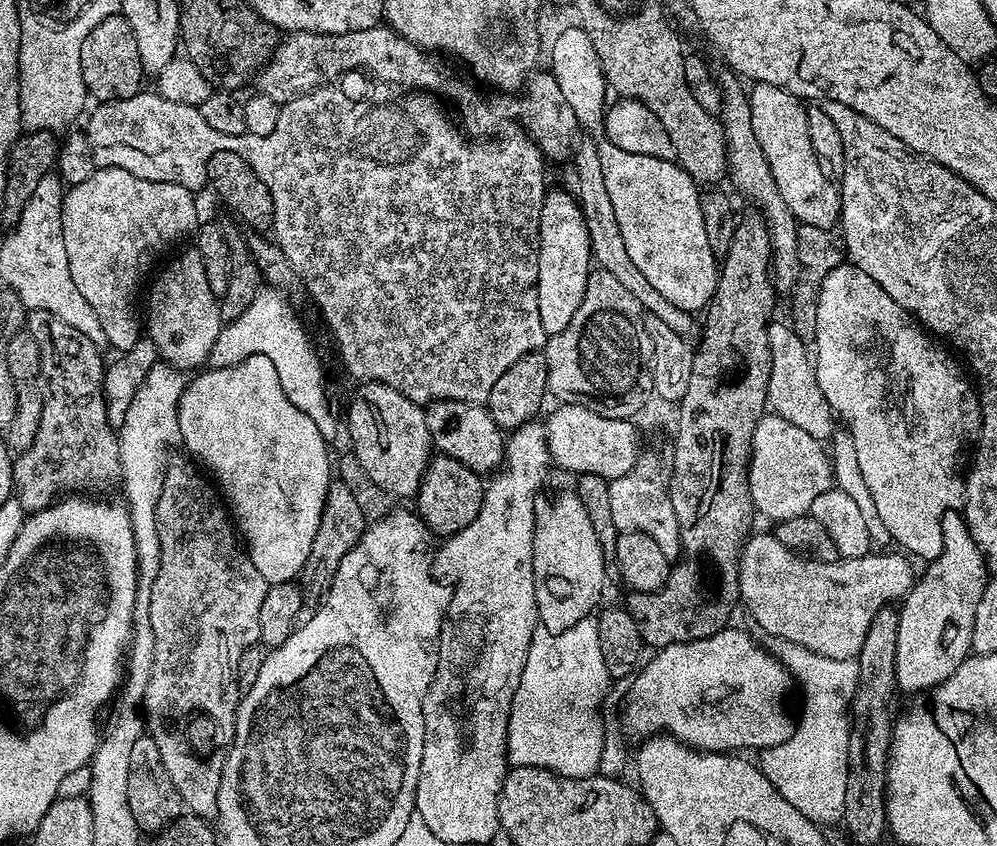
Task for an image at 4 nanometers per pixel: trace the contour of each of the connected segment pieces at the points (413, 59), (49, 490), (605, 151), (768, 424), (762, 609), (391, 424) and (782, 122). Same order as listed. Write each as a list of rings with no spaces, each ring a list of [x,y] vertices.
[[[384,24],[370,27],[369,30],[347,31],[346,34],[295,32],[289,33],[284,39],[277,43],[272,59],[258,76],[259,91],[281,106],[322,84],[335,82],[337,76],[354,71],[374,72],[373,77],[377,81],[390,84],[426,86],[425,89],[430,92],[447,88],[454,100],[464,90],[465,81],[453,78],[448,65],[440,65],[435,55],[402,38]]]
[[[31,309],[26,316],[26,331],[38,342],[42,350],[42,366],[39,379],[44,380],[42,391],[42,422],[34,442],[15,457],[12,465],[14,498],[25,513],[41,512],[57,500],[69,494],[100,494],[103,488],[121,479],[120,437],[117,429],[108,423],[108,404],[104,401],[104,377],[106,360],[100,357],[101,349],[88,336],[83,336],[74,326],[56,319],[46,310]]]
[[[609,140],[596,145],[607,193],[631,261],[654,289],[679,309],[700,314],[707,309],[720,280],[718,257],[710,250],[702,223],[701,189],[676,160],[626,154]]]
[[[765,414],[758,422],[748,462],[748,489],[757,513],[779,522],[811,513],[814,498],[833,487],[833,468],[825,445],[798,430],[794,422],[775,414]]]
[[[760,532],[749,535],[744,541],[744,547],[740,554],[740,599],[739,603],[744,604],[744,608],[750,615],[756,619],[756,624],[764,632],[769,632],[769,637],[778,640],[789,640],[803,648],[809,648],[812,652],[822,654],[826,658],[838,658],[839,660],[850,660],[859,657],[862,650],[862,644],[866,642],[866,634],[870,630],[870,624],[874,622],[874,618],[884,608],[895,605],[897,602],[903,601],[904,597],[912,590],[914,583],[914,572],[912,576],[913,561],[907,555],[901,554],[899,551],[892,552],[893,550],[876,550],[866,556],[859,556],[858,558],[850,558],[845,556],[839,558],[834,562],[816,561],[814,559],[805,558],[803,555],[794,554],[792,550],[788,549],[782,542],[776,540],[772,534]]]
[[[364,382],[357,388],[360,389],[353,394],[352,401],[348,404],[348,436],[352,439],[351,451],[358,458],[362,470],[366,470],[370,482],[382,486],[382,490],[386,490],[394,498],[415,497],[420,490],[420,479],[424,477],[430,453],[433,451],[430,430],[424,417],[425,409],[403,396],[398,390],[394,390],[394,386]]]
[[[753,83],[748,101],[750,126],[762,145],[762,154],[766,154],[766,162],[770,166],[770,174],[774,174],[782,202],[786,202],[800,224],[835,229],[840,219],[840,190],[837,181],[824,171],[810,146],[807,107],[800,97],[769,84]]]

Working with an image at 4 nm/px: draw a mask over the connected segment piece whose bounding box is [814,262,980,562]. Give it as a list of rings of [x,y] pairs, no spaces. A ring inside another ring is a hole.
[[[845,262],[834,270],[830,270],[830,274],[826,274],[818,294],[818,330],[814,345],[814,363],[818,386],[822,386],[822,394],[826,394],[826,402],[830,402],[833,413],[839,419],[841,416],[845,420],[847,432],[854,438],[862,479],[869,487],[871,497],[874,498],[874,505],[877,506],[882,525],[886,526],[893,541],[897,545],[901,544],[899,547],[905,553],[911,554],[913,557],[921,556],[921,561],[924,562],[938,558],[938,554],[942,554],[942,542],[944,541],[942,538],[942,518],[948,512],[959,509],[964,502],[965,477],[962,475],[962,468],[960,472],[960,448],[966,447],[971,440],[973,443],[980,434],[980,398],[974,391],[973,381],[972,384],[968,381],[969,373],[966,371],[965,365],[947,347],[944,349],[939,346],[944,347],[925,331],[920,321],[912,313],[907,312],[902,306],[898,306],[898,302],[894,302],[894,298],[890,298],[890,294],[886,294],[886,290],[882,290],[882,286],[878,286],[878,282],[874,282],[874,278],[870,278],[870,274],[858,270],[855,264]]]

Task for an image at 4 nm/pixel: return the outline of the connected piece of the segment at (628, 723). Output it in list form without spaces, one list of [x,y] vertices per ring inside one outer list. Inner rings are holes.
[[[729,626],[710,638],[671,644],[653,656],[656,657],[631,679],[622,704],[623,727],[639,738],[667,734],[702,752],[731,753],[744,750],[740,748],[773,748],[792,736],[794,720],[788,717],[788,704],[784,701],[788,687],[794,684],[792,673],[767,647],[760,645],[759,648],[742,629]]]

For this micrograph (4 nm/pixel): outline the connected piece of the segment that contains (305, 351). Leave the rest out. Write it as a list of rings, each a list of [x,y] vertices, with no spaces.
[[[262,286],[246,308],[244,314],[225,323],[211,348],[209,365],[213,368],[225,368],[236,365],[254,354],[262,354],[274,362],[278,370],[278,378],[282,382],[282,390],[286,390],[286,398],[298,406],[298,410],[307,412],[314,418],[314,426],[318,426],[325,440],[335,441],[336,412],[328,401],[328,380],[324,377],[324,364],[314,349],[308,348],[312,340],[308,337],[308,328],[296,308],[285,297],[281,289]]]

